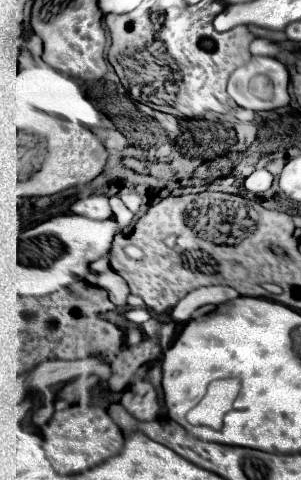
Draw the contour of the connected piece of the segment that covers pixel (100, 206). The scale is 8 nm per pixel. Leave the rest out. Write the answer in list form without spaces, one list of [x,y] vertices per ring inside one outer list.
[[[108,196],[80,198],[70,206],[70,210],[74,214],[80,214],[80,216],[86,216],[86,218],[92,218],[92,220],[108,220],[108,218],[112,218]]]

